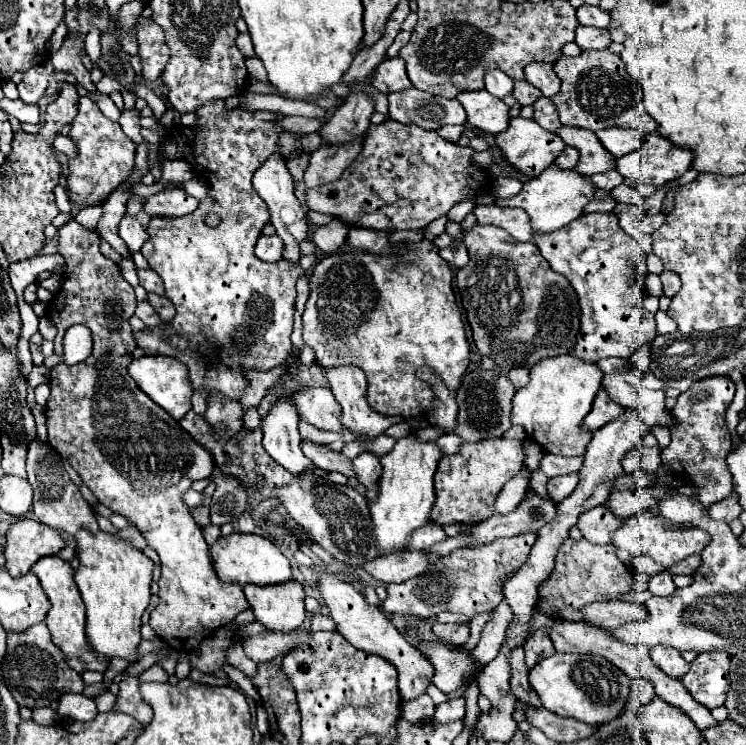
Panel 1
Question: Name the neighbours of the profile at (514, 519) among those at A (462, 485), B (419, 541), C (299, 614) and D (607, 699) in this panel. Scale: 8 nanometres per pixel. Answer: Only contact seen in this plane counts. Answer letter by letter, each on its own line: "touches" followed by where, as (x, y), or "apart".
A: touches (482, 520)
B: touches (435, 543)
C: apart
D: apart

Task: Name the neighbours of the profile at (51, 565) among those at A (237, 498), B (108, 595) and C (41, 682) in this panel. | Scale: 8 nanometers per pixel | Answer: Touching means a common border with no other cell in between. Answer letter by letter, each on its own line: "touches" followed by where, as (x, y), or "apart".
A: apart
B: touches (85, 619)
C: touches (60, 649)

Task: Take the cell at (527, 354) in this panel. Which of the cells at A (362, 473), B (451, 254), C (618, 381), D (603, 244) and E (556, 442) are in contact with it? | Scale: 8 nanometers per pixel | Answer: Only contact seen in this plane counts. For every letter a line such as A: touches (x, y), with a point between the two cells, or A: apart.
A: apart
B: touches (467, 254)
C: apart
D: touches (571, 286)
E: touches (542, 360)

